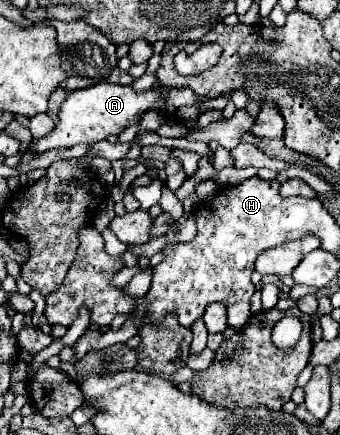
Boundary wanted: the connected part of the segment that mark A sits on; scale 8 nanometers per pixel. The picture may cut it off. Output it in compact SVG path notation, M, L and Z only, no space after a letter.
M97 83L87 89L77 89L67 95L63 101L53 131L41 139L31 139L29 147L35 149L35 153L43 153L53 147L73 147L77 143L97 143L107 139L111 133L119 135L125 127L139 121L141 115L149 109L159 109L161 105L161 93L157 89L147 91L133 91L129 85L115 85L115 83Z

